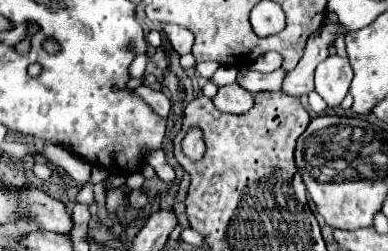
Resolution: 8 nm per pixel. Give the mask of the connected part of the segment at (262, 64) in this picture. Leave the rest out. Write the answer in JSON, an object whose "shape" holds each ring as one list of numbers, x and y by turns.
{"shape":[[266,52,258,56,248,68,258,70,258,72,272,72,272,70,278,70,280,66,282,66,282,56,278,52]]}

